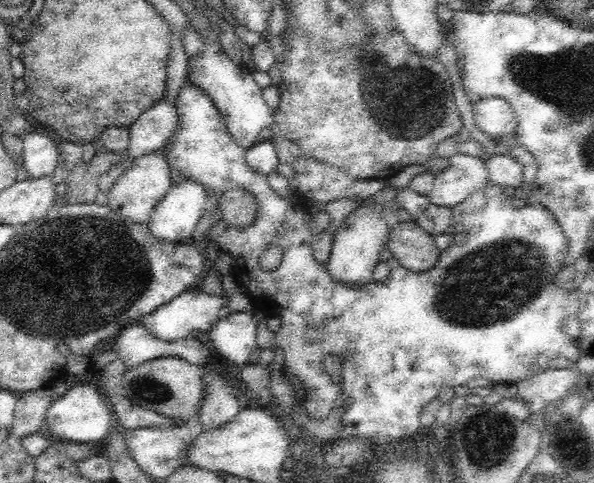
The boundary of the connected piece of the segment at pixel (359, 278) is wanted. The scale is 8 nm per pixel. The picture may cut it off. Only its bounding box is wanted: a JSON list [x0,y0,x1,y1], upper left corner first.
[325,203,391,286]

